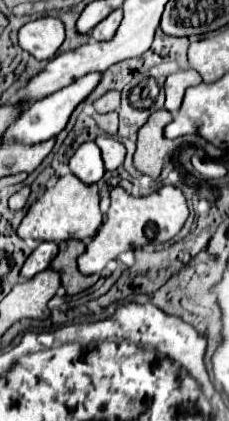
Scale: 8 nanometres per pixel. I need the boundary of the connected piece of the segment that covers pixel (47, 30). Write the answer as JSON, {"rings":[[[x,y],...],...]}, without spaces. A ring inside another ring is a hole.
{"rings":[[[57,17],[29,21],[19,31],[19,45],[35,59],[53,59],[65,39],[65,27]]]}

